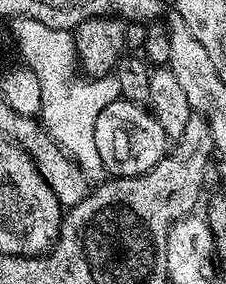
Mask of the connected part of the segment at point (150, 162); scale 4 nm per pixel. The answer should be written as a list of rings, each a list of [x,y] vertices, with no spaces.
[[[118,99],[107,103],[107,107],[103,107],[103,111],[99,111],[99,119],[93,121],[93,152],[95,154],[96,160],[99,162],[100,168],[102,170],[106,169],[106,174],[112,175],[113,177],[138,177],[143,175],[147,171],[151,171],[159,163],[159,159],[163,159],[167,152],[167,138],[163,127],[159,127],[157,118],[153,116],[152,112],[144,104],[135,101],[126,101],[124,99]]]

